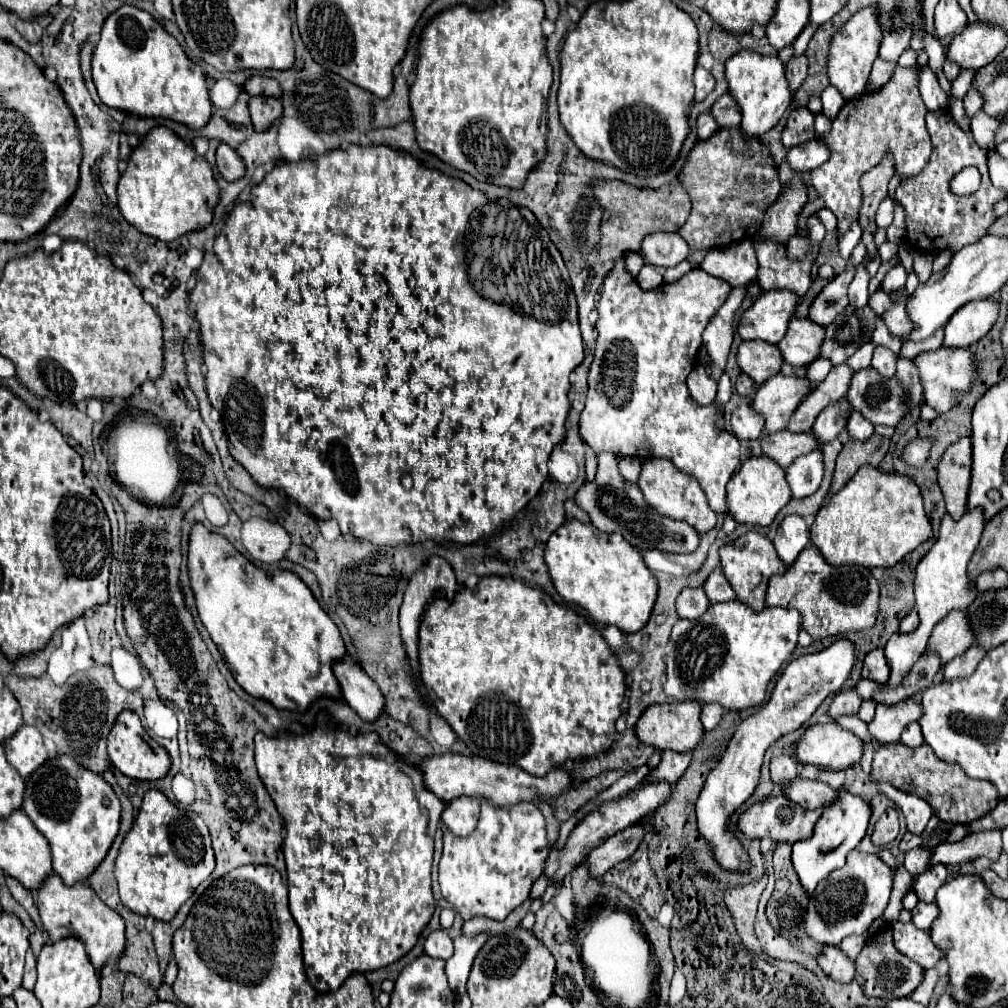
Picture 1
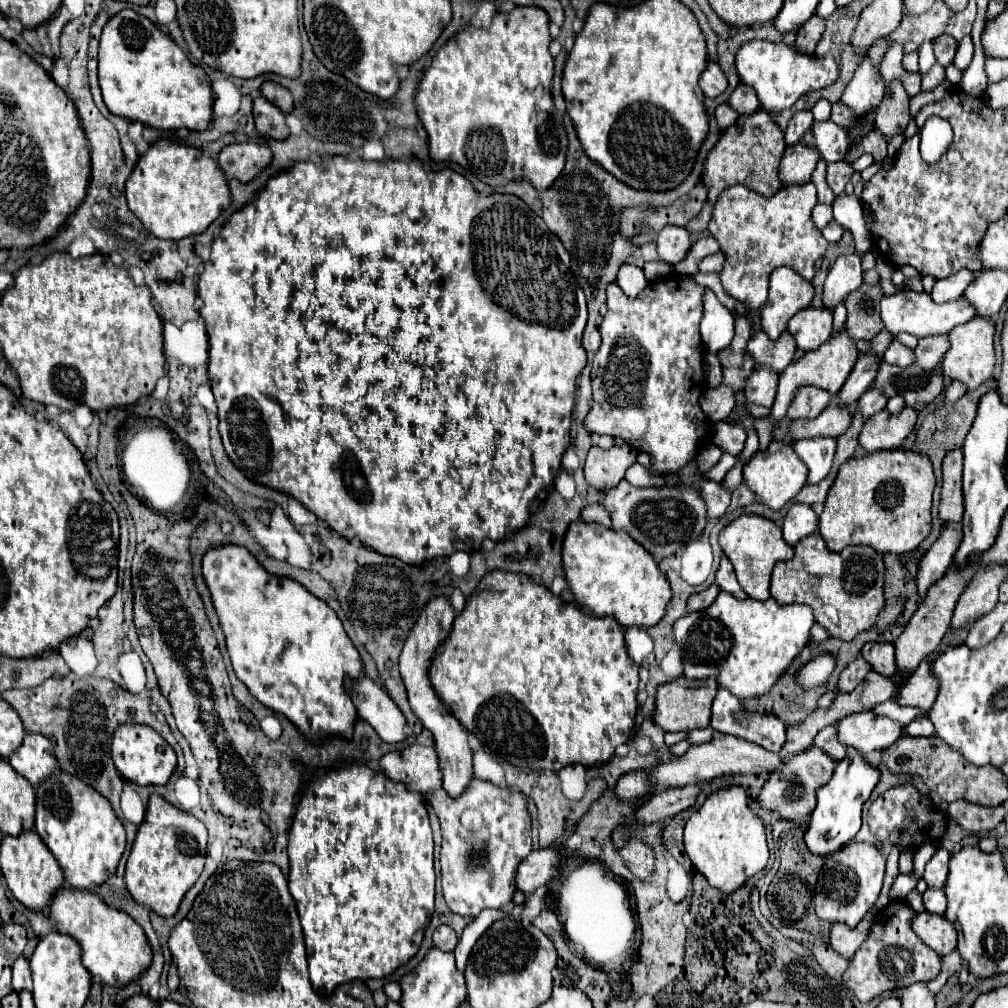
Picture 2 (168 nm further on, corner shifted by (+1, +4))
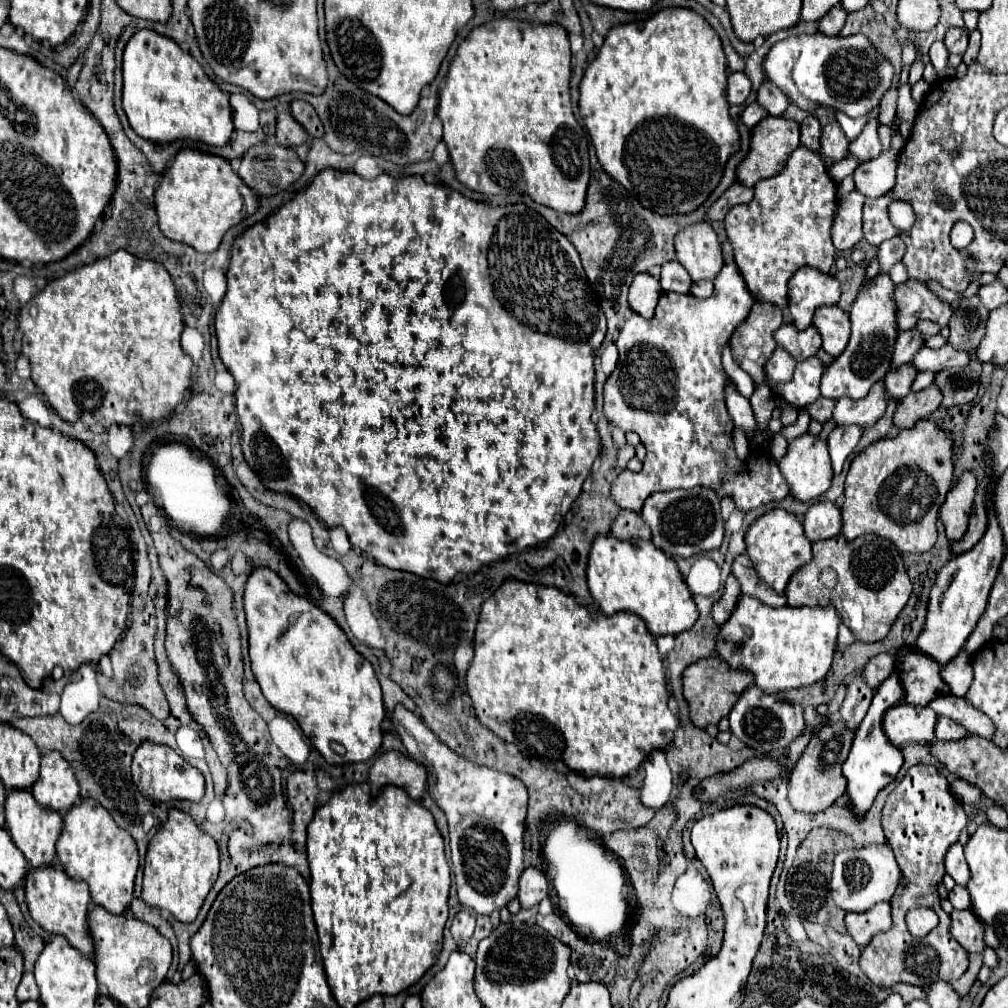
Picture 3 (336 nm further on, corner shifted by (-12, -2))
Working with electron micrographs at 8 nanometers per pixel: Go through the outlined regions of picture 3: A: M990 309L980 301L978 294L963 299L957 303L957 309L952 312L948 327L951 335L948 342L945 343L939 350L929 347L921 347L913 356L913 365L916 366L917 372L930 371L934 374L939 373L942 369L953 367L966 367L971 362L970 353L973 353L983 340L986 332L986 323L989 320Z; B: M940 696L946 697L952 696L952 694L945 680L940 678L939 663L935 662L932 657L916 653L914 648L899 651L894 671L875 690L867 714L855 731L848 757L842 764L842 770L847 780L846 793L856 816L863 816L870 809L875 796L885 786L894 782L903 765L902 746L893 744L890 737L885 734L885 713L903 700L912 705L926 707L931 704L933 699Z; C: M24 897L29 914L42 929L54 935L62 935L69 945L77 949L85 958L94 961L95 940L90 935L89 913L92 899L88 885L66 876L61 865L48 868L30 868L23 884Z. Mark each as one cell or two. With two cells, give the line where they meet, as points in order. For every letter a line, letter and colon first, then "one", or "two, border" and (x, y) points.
A: two, border (948, 341), (953, 346), (966, 350), (969, 353)
B: two, border (895, 669), (899, 672), (899, 681), (904, 688), (905, 699)
C: one

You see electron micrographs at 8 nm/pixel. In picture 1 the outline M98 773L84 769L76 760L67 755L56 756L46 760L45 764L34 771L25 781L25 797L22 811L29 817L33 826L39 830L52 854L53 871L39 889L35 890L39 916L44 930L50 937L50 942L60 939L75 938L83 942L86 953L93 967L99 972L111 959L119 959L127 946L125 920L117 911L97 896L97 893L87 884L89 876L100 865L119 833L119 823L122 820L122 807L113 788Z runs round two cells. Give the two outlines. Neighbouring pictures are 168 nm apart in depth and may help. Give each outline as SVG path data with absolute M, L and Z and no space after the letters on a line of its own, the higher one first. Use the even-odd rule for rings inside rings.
M62 755L46 760L30 777L24 778L22 811L45 837L52 854L53 871L68 886L88 882L119 833L122 807L111 785L101 776Z
M52 873L35 890L39 916L44 930L50 937L50 942L60 939L75 938L83 942L86 953L93 967L99 972L111 959L119 959L127 946L125 920L117 911L97 896L97 893L87 883L65 885L56 873Z

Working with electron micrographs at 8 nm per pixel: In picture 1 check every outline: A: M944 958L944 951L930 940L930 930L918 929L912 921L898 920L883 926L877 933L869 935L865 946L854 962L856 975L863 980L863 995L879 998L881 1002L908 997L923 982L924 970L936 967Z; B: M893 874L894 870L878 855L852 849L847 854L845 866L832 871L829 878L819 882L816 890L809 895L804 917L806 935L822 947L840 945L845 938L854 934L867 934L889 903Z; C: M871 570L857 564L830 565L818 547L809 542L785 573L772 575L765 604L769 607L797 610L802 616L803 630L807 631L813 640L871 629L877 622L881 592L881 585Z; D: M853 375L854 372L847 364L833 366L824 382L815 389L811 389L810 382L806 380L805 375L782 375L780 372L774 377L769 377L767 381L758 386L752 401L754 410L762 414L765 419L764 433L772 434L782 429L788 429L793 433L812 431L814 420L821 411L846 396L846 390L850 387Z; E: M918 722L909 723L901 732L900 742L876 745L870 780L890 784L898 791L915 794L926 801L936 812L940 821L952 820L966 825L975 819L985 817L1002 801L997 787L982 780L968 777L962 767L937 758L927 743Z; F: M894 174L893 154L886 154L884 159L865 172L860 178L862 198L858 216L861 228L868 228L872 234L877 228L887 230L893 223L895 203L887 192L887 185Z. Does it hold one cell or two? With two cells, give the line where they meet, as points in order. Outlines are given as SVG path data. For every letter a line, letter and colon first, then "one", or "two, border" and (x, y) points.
A: two, border (891, 925), (894, 945), (924, 969)
B: one
C: one
D: two, border (812, 389), (792, 412), (786, 428)
E: two, border (923, 741), (914, 747), (900, 742)
F: two, border (888, 194), (878, 203), (874, 212), (874, 223), (878, 227)

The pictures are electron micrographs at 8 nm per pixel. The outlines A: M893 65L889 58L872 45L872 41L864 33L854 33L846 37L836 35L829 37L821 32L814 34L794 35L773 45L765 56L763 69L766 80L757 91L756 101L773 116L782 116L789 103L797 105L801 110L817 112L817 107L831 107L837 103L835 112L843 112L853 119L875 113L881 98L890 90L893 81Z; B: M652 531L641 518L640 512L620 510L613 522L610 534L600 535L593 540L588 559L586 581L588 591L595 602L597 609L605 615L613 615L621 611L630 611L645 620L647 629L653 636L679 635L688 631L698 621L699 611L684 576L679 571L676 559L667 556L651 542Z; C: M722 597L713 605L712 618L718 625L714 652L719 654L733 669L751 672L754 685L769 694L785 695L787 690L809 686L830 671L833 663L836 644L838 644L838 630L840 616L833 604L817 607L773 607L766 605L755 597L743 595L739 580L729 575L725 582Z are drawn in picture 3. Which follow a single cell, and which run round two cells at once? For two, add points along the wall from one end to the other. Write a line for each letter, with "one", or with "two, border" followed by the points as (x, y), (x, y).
A: two, border (766, 80), (768, 79), (775, 84), (792, 101)
B: two, border (610, 534), (621, 540), (650, 540)
C: two, border (741, 593), (730, 617), (719, 627)

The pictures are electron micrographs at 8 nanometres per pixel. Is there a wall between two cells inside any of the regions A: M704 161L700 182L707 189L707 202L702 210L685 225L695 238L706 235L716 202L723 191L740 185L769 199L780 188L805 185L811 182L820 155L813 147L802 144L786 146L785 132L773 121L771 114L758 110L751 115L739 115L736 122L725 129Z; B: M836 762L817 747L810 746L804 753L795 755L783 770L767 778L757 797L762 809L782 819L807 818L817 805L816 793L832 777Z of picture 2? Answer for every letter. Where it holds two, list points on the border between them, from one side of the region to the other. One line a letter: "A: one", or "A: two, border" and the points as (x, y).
A: two, border (786, 146), (780, 157), (777, 173), (782, 187)
B: one

